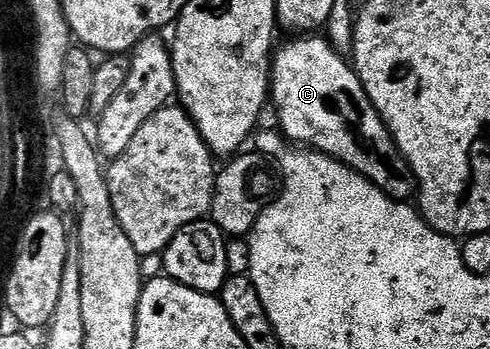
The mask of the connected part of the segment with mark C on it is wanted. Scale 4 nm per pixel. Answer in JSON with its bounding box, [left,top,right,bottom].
[269,35,417,201]

